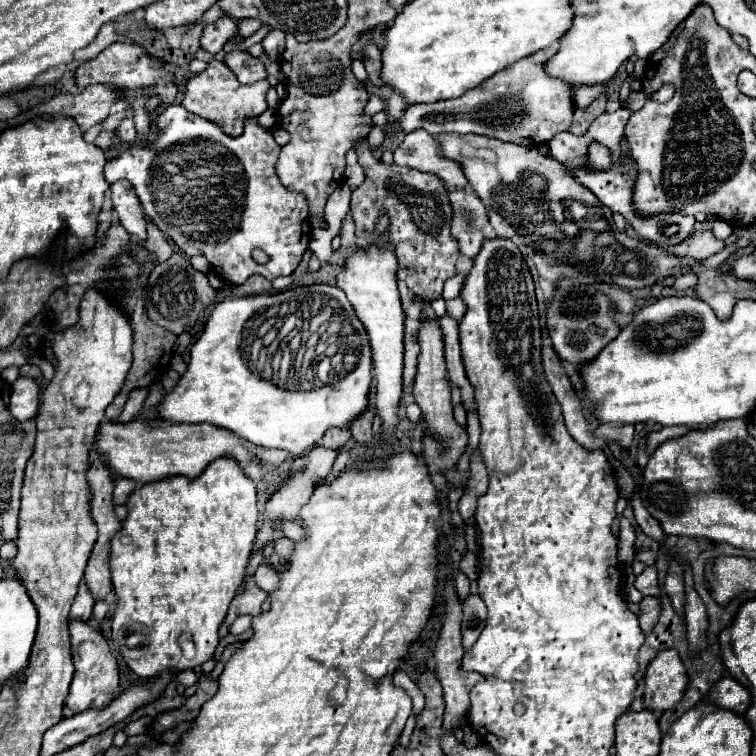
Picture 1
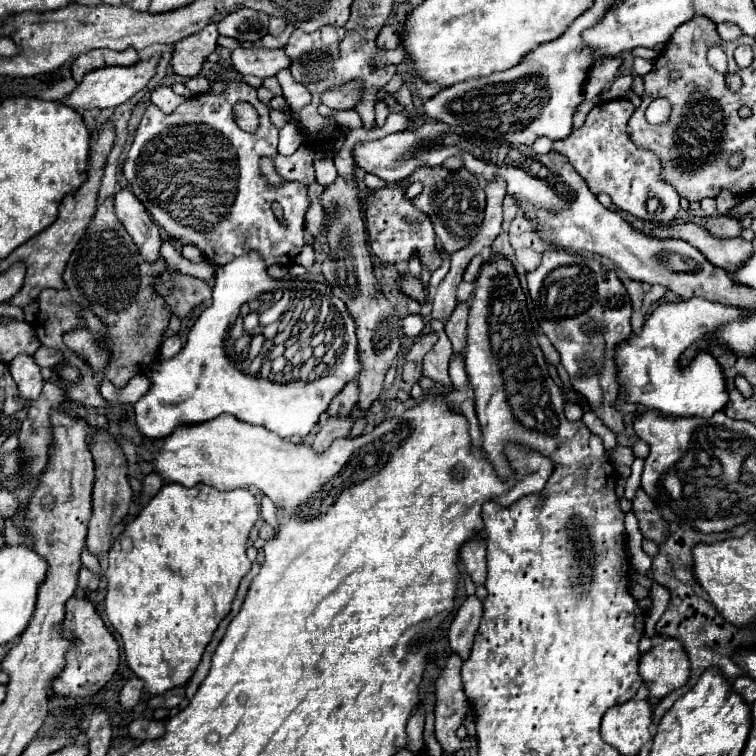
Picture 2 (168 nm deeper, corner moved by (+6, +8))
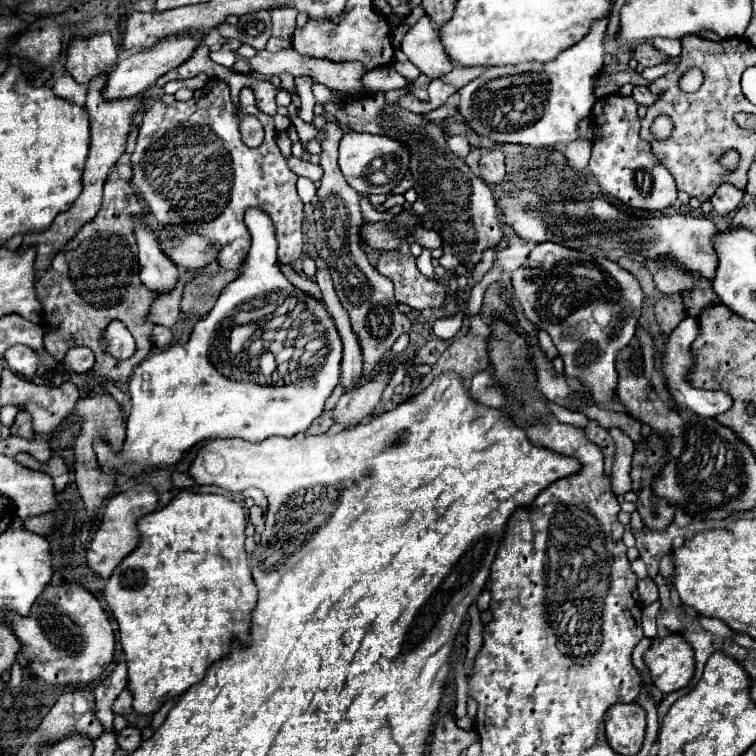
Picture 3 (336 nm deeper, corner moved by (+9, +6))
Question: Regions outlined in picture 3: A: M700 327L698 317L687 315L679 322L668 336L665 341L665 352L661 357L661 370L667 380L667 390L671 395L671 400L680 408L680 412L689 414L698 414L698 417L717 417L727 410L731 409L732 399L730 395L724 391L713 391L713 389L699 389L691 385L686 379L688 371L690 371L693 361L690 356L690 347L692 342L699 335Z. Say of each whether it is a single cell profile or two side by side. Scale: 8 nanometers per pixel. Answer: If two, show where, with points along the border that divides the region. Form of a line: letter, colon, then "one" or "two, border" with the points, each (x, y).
A: one

